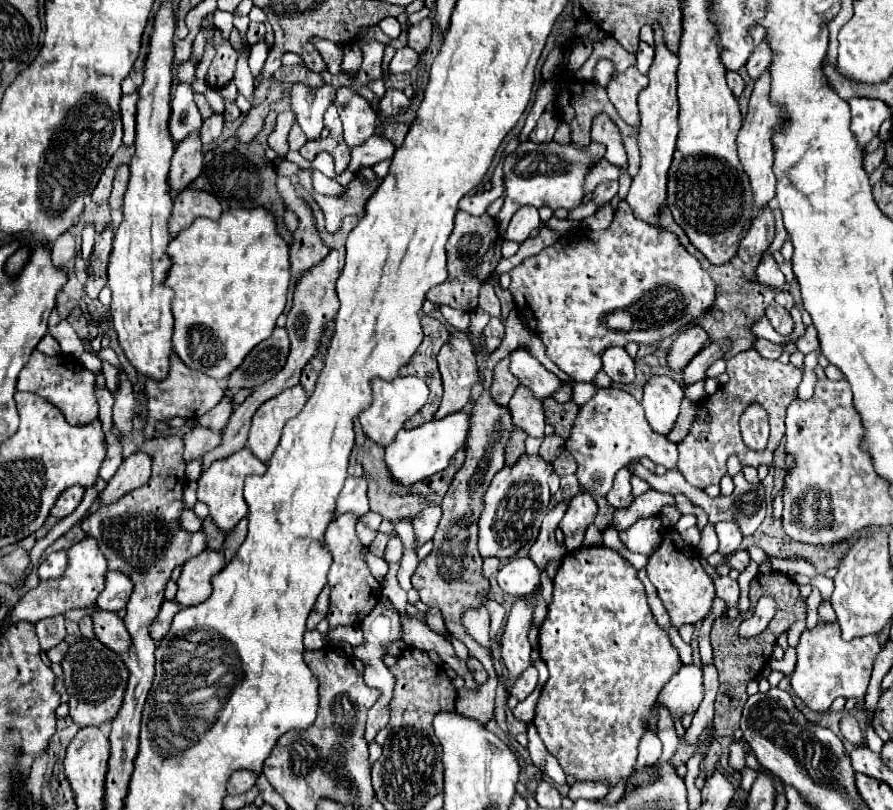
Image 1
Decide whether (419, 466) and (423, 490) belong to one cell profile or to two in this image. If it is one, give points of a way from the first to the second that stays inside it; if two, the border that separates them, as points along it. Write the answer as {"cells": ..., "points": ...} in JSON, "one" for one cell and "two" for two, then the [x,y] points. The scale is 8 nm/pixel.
{"cells":"two","points":[[394,481],[398,486],[412,487],[416,482],[433,476],[438,472],[443,472],[448,468]]}

